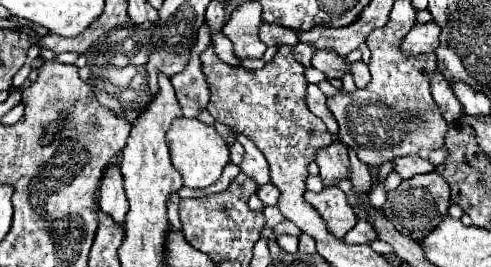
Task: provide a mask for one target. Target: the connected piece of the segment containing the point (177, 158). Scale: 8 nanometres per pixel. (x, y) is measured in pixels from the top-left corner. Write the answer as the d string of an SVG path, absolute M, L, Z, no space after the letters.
M180 117L178 121L174 121L168 131L168 143L170 143L170 155L172 155L174 169L182 175L184 185L192 189L212 185L222 175L224 165L230 161L228 145L224 143L222 135L212 125L206 125L198 119Z

